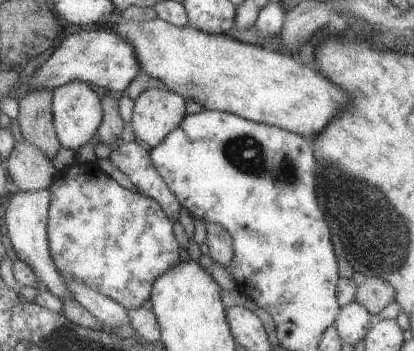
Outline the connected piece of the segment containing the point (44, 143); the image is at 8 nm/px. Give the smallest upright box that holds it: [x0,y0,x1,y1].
[16,90,61,161]

